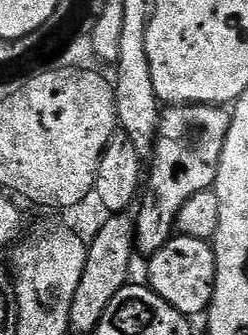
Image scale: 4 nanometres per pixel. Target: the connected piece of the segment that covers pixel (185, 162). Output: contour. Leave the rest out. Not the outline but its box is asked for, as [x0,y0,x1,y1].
[135,104,230,256]

